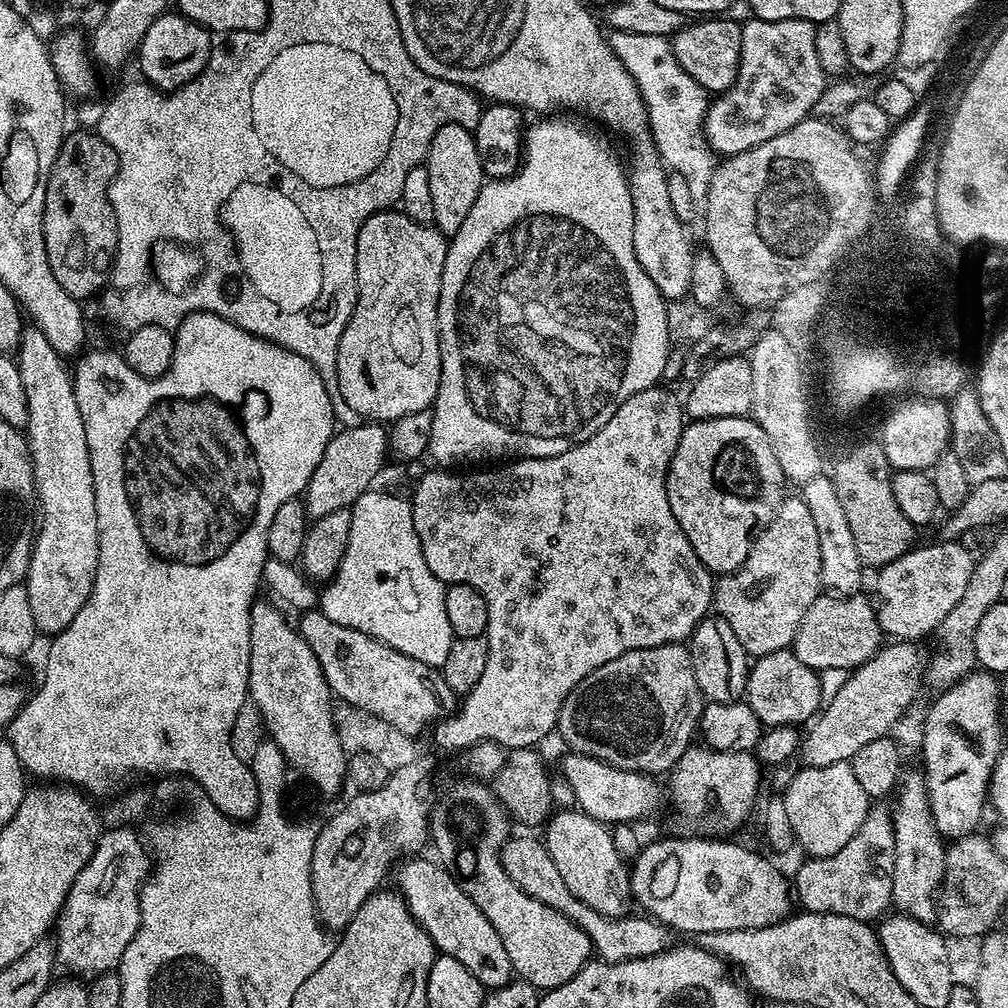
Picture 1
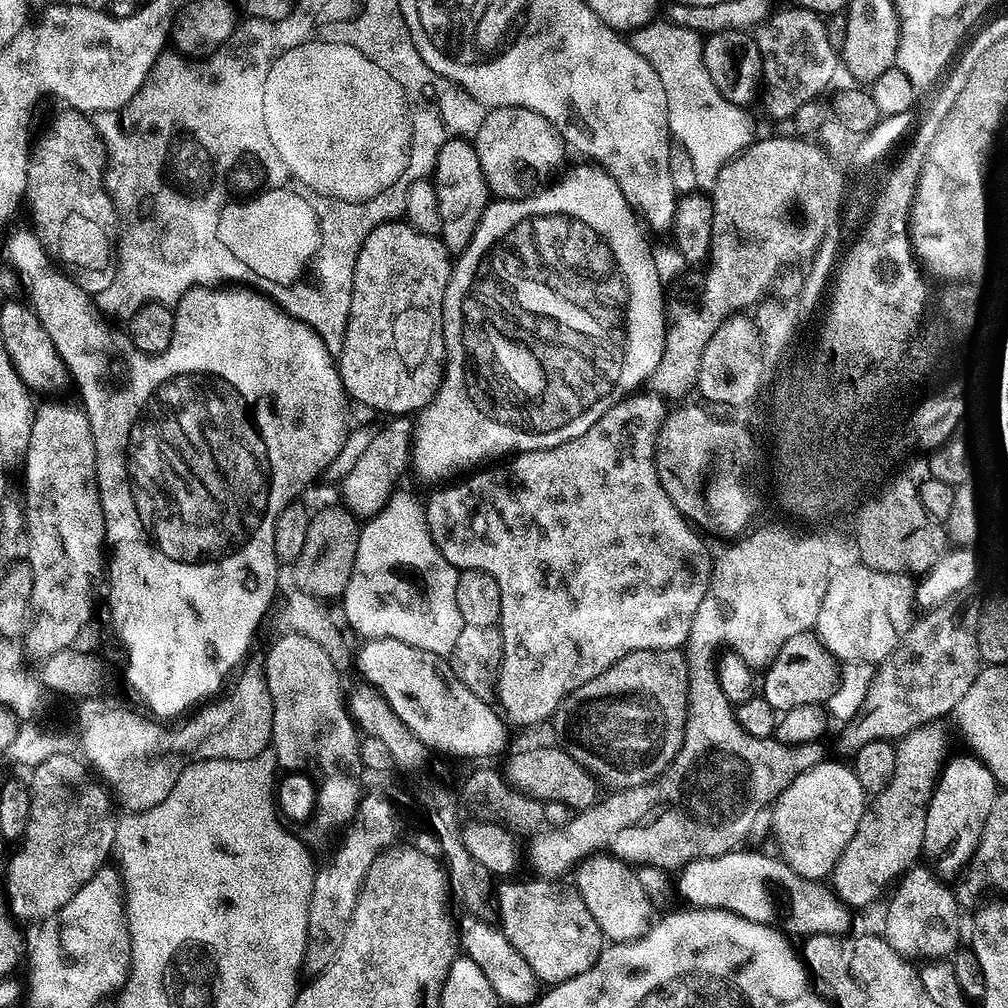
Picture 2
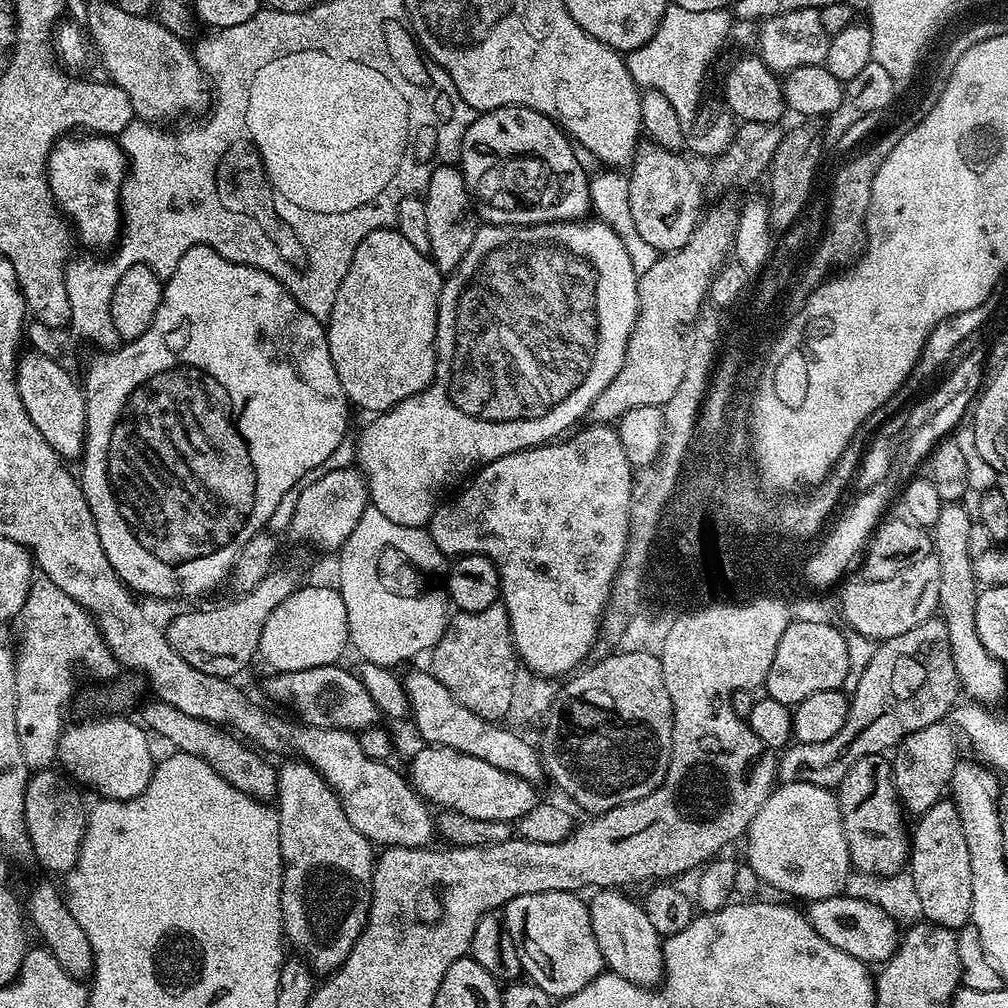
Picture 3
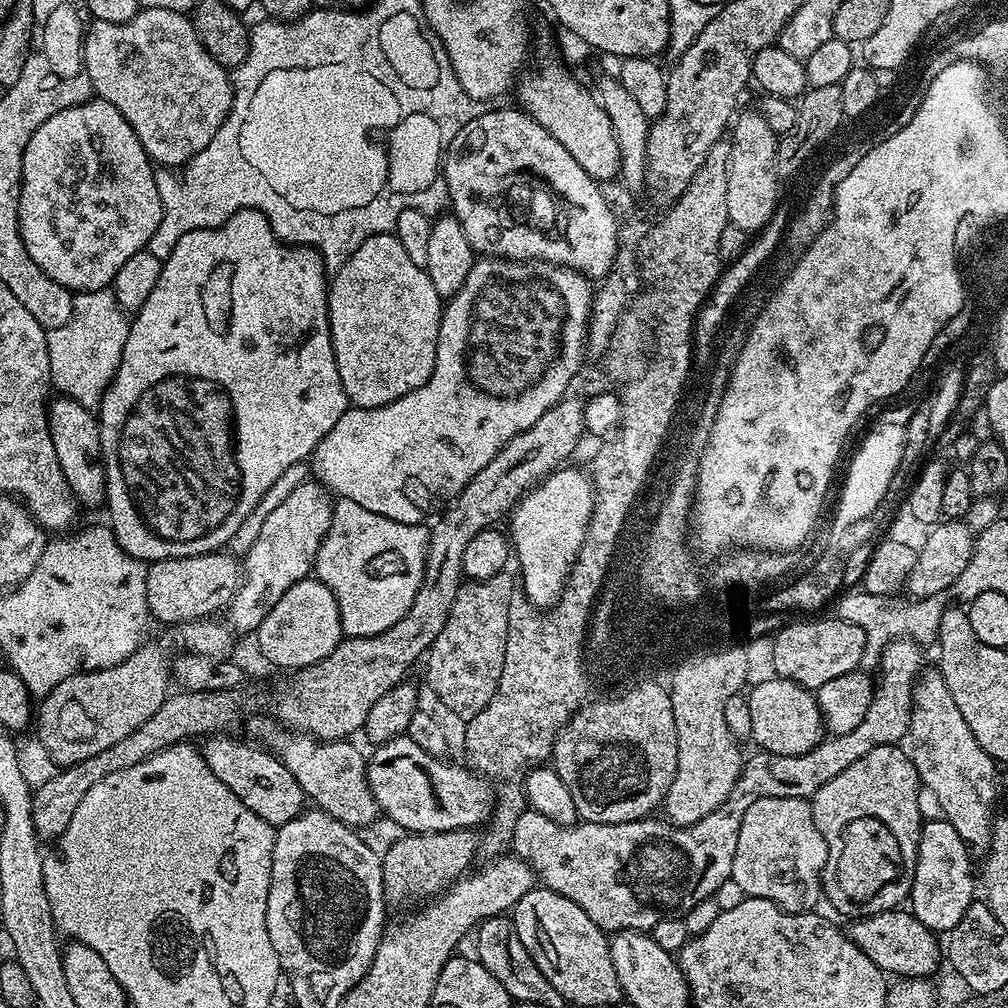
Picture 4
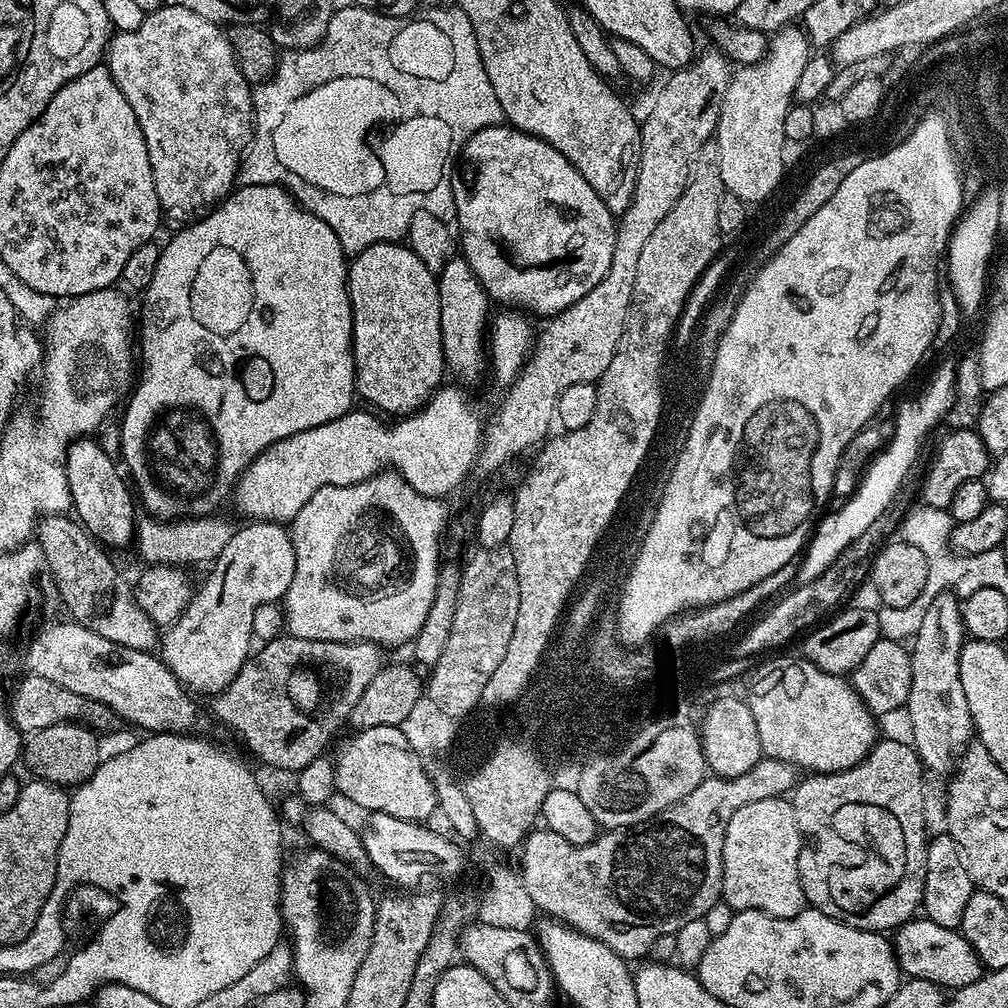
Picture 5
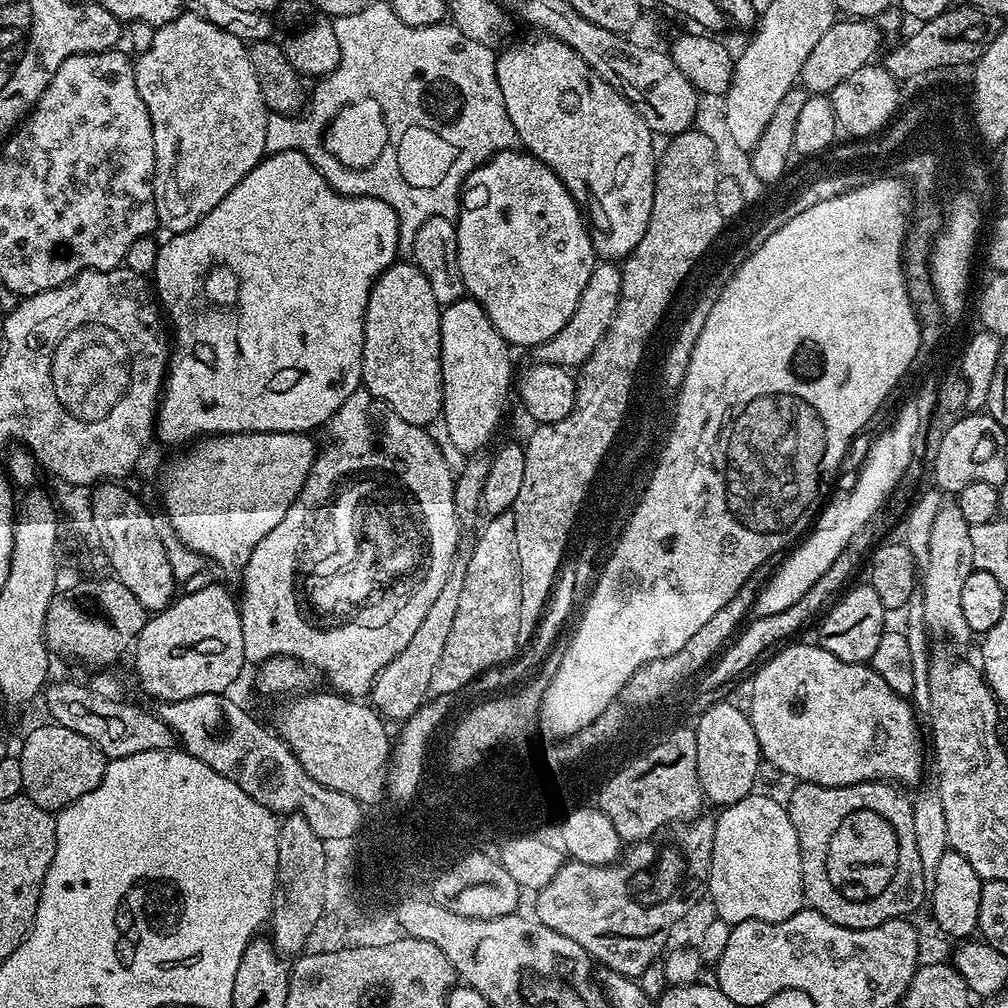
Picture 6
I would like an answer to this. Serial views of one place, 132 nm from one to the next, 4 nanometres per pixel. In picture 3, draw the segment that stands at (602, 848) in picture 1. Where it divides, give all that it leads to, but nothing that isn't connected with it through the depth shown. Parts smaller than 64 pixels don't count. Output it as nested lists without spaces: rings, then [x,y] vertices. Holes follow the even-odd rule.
[[[600,890],[595,893],[593,900],[587,901],[590,914],[590,926],[594,930],[594,938],[598,942],[598,950],[602,950],[602,958],[607,971],[618,974],[635,984],[641,984],[643,988],[659,985],[664,979],[664,945],[644,913],[643,907],[636,904],[628,896],[623,896],[620,890]]]

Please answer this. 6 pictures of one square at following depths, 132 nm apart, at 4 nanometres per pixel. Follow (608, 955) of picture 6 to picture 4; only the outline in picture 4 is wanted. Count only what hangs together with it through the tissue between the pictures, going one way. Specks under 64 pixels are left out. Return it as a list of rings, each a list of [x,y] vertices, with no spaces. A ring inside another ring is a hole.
[[[915,639],[891,640],[880,653],[880,680],[878,676],[870,710],[866,710],[866,718],[862,718],[862,722],[858,722],[850,734],[821,739],[819,744],[806,750],[806,754],[753,751],[753,756],[749,755],[745,759],[730,798],[726,798],[726,802],[718,806],[714,814],[706,814],[706,818],[698,822],[681,826],[664,818],[645,818],[617,824],[559,824],[546,818],[546,814],[525,810],[521,812],[512,831],[511,851],[531,866],[543,887],[562,894],[562,898],[570,898],[570,902],[578,902],[578,906],[582,906],[582,910],[586,910],[590,919],[606,934],[648,932],[664,917],[683,917],[703,900],[713,899],[718,888],[731,877],[734,850],[738,846],[738,830],[746,810],[750,810],[754,802],[762,798],[808,800],[818,790],[822,790],[830,778],[838,778],[846,766],[858,762],[862,754],[870,754],[870,750],[878,746],[899,745],[900,739],[909,735],[912,727],[912,691],[925,667],[924,652],[925,649]]]

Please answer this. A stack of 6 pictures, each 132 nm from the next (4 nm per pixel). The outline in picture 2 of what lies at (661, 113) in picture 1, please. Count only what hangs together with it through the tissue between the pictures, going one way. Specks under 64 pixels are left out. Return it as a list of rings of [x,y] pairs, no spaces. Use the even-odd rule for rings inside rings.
[[[653,22],[631,33],[630,43],[658,74],[662,90],[666,92],[668,131],[675,143],[681,144],[694,166],[697,185],[711,186],[718,178],[724,164],[729,164],[743,152],[754,139],[752,120],[745,109],[731,104],[706,74],[704,65],[704,40],[701,33],[671,22]]]

